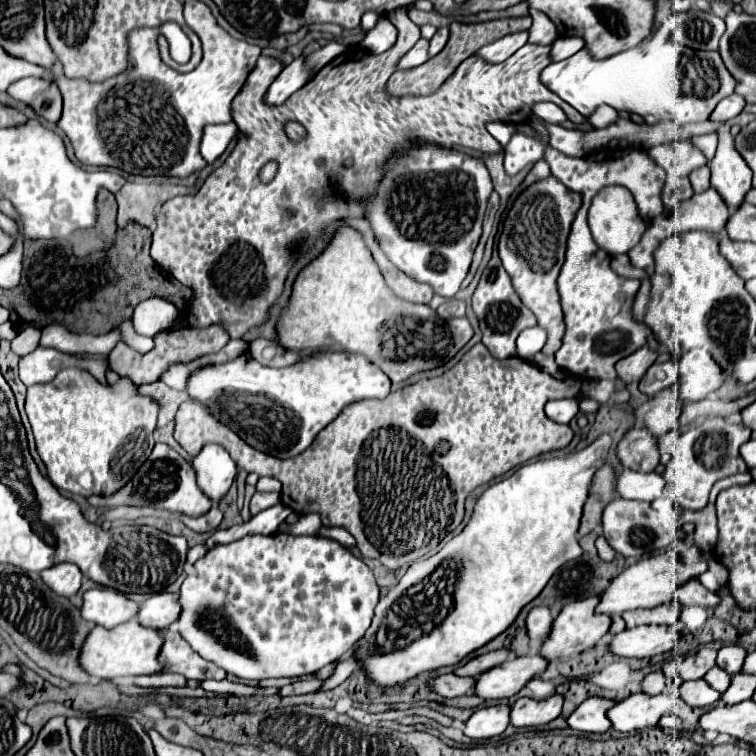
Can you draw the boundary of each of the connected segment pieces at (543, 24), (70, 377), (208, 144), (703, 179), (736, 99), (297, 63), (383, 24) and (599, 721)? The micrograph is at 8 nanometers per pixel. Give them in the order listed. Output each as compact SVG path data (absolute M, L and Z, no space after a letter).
M529 10L531 18L533 18L533 26L529 28L529 34L531 34L531 40L535 40L535 44L553 44L555 38L557 38L557 30L553 26L553 22L541 14L539 10Z
M73 368L61 370L61 374L57 374L57 378L45 386L29 386L25 410L33 428L37 452L47 468L47 478L59 490L81 496L113 496L115 492L119 492L125 486L125 480L117 478L113 464L117 462L121 448L137 432L143 432L145 438L153 438L153 430L157 426L157 402L139 396L135 384L121 378L121 382L115 386L103 386L89 372Z
M209 124L203 130L203 138L201 138L201 156L211 164L215 162L225 148L229 146L231 138L237 134L237 126L231 124Z
M703 166L701 170L695 170L689 178L691 178L693 190L695 190L697 194L699 194L699 192L705 192L705 190L711 188L711 182L709 182L709 178L711 178L711 170L709 170L709 166Z
M731 94L729 98L723 98L723 102L717 104L711 120L731 120L731 118L739 116L745 106L747 106L745 98L741 98L739 94Z
M301 56L283 68L283 72L273 81L264 96L267 104L271 106L283 104L297 88L303 86L303 82L309 80L311 74L305 70L303 62L305 60Z
M381 18L379 24L365 34L363 46L367 50L371 50L373 54L381 54L381 52L393 48L395 42L397 42L397 28L387 18Z
M587 698L583 704L575 708L575 712L569 716L567 724L573 730L579 732L607 732L611 724L605 718L605 712L613 706L615 702L605 700L605 698Z

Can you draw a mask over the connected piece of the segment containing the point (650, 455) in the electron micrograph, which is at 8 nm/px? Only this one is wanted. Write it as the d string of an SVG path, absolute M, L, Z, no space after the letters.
M633 426L619 442L617 456L625 468L639 472L653 472L661 458L659 442L649 432L649 428Z

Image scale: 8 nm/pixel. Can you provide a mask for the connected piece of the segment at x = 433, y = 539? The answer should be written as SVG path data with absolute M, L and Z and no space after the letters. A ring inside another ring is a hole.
M475 344L455 368L439 378L419 380L403 390L391 392L385 400L361 400L349 404L317 434L305 454L291 460L279 460L257 452L223 422L217 422L209 408L199 402L181 404L175 418L175 440L189 452L189 456L197 456L205 442L223 444L239 468L281 480L281 502L295 514L321 514L327 528L345 528L355 538L363 558L375 558L389 570L399 570L401 566L409 566L417 558L431 554L437 542L461 524L465 498L477 486L503 476L511 468L521 466L543 452L561 450L571 442L573 430L549 420L543 406L553 398L575 396L579 386L581 384L575 378L555 380L521 358L497 360L483 344ZM389 554L395 556L397 562L383 562Z

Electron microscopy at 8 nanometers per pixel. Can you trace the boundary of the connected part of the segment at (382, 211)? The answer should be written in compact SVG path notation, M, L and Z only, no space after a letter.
M415 146L407 154L399 154L395 160L401 162L401 166L393 170L393 160L389 160L381 194L377 196L377 202L373 202L367 220L371 222L381 248L399 270L419 282L427 282L433 286L435 294L453 298L469 272L475 246L483 232L483 220L493 192L487 168L481 160L455 150L437 150L437 146Z

